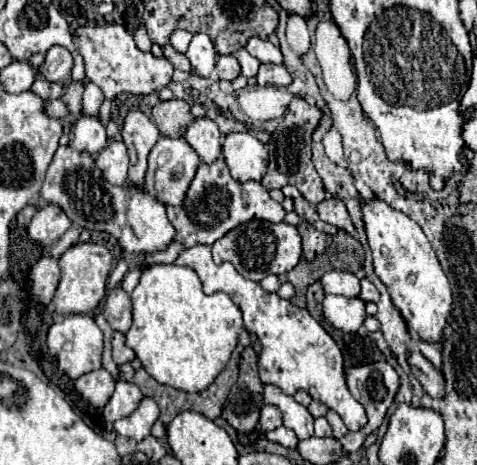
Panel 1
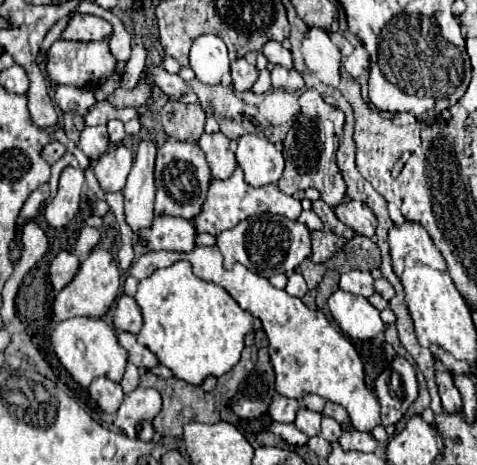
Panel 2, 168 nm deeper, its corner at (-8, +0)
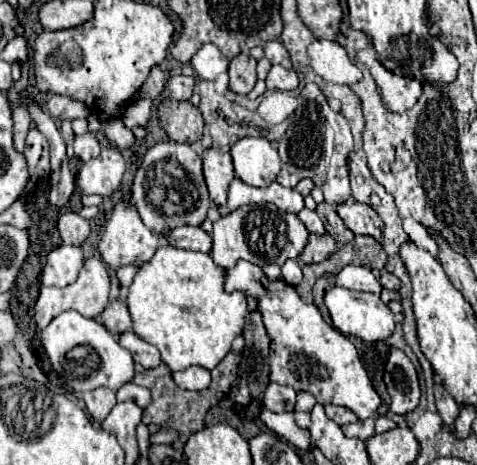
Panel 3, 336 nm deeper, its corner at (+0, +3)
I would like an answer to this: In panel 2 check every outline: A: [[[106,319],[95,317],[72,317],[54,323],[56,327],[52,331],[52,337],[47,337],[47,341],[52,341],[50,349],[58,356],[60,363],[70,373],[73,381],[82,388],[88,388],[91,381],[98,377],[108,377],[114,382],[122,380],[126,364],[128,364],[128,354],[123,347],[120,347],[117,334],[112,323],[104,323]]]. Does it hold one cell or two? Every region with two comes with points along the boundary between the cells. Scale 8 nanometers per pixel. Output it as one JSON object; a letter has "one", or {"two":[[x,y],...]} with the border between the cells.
{"A":"one"}

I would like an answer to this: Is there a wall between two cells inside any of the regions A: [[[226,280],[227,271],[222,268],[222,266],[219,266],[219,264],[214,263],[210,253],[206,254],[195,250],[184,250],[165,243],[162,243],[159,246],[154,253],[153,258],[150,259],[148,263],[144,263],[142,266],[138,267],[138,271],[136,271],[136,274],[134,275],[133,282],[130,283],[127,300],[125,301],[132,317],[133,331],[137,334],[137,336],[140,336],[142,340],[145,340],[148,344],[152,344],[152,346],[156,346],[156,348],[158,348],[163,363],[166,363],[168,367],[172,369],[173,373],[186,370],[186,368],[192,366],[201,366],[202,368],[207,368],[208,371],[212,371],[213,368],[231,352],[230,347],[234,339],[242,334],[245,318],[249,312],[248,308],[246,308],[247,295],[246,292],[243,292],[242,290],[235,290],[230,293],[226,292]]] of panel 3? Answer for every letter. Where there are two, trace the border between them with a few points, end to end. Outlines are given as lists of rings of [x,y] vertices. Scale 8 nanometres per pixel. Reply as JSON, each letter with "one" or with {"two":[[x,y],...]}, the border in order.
{"A":"one"}

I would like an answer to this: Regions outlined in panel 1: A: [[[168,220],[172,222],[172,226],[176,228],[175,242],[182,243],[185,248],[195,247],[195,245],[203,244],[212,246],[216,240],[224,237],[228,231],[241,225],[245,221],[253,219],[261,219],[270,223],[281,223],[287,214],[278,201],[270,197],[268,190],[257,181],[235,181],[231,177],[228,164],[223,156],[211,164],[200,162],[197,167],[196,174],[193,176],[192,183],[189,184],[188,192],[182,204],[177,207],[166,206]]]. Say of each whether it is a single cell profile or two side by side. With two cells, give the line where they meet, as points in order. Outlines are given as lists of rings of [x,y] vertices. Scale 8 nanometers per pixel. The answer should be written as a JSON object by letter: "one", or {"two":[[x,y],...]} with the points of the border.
{"A":"one"}

